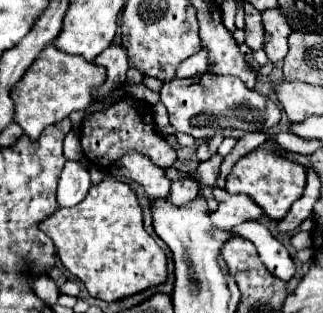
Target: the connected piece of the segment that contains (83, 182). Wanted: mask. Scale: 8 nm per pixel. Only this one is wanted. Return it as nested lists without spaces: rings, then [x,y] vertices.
[[[69,160],[61,172],[59,186],[57,186],[57,204],[61,208],[71,208],[79,204],[91,188],[89,170],[83,168],[79,162]]]

